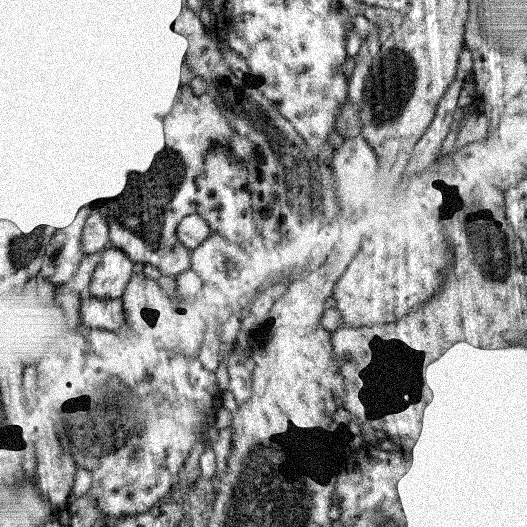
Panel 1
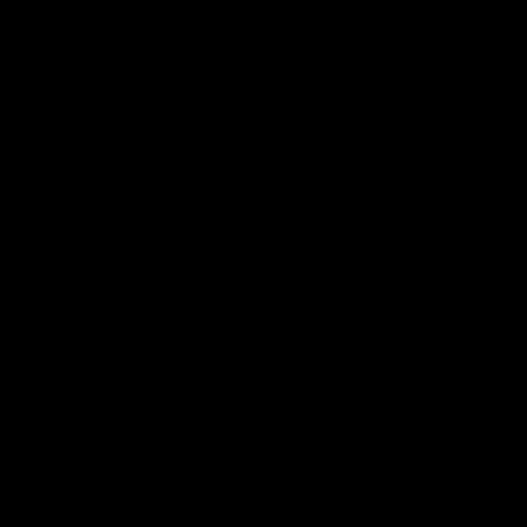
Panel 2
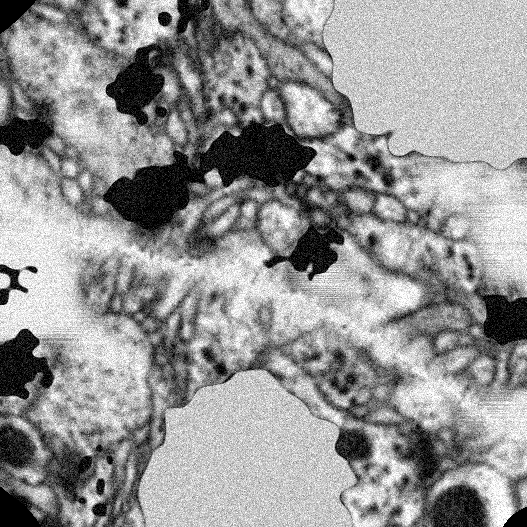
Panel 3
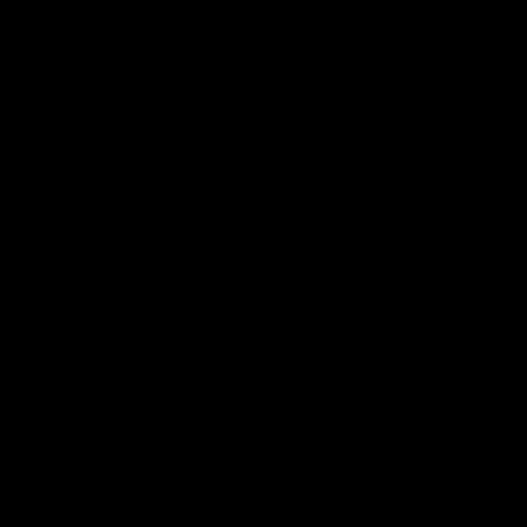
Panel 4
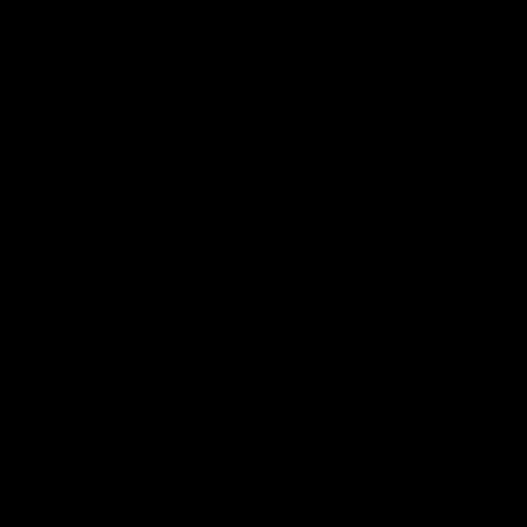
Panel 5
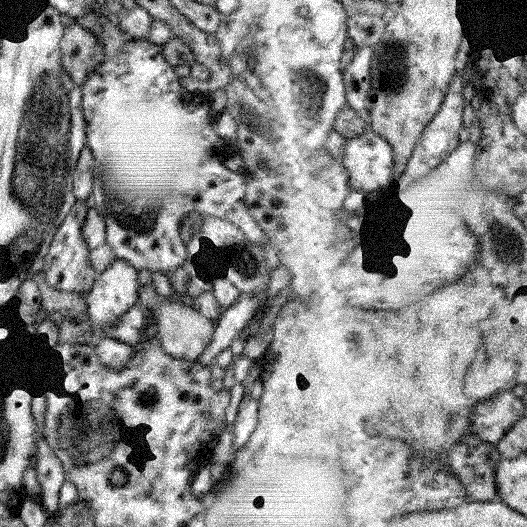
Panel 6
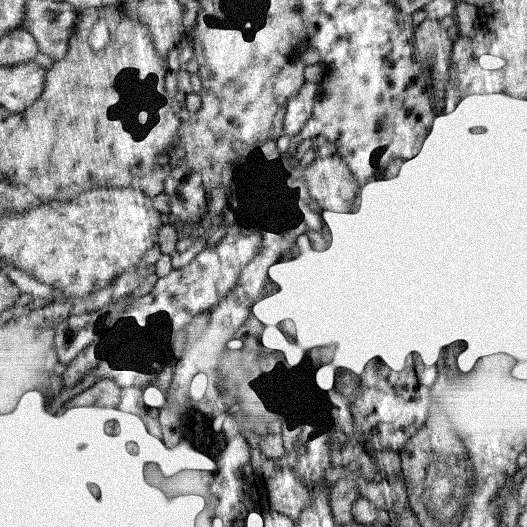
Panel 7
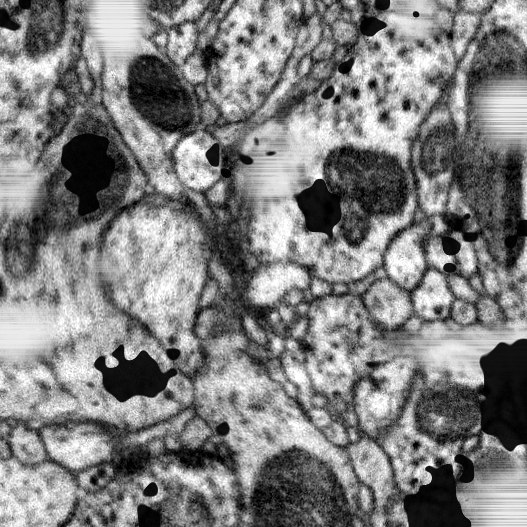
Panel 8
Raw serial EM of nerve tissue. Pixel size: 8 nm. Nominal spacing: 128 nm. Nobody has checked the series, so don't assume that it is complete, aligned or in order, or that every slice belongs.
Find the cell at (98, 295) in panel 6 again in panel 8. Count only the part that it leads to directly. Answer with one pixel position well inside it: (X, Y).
(405, 262)

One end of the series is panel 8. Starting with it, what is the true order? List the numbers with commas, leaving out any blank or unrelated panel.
8, 1, 6, 7, 3

